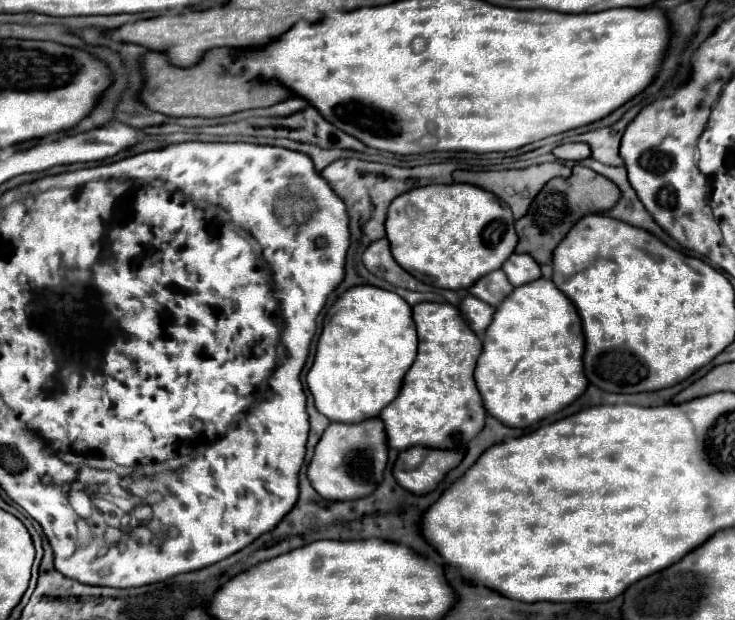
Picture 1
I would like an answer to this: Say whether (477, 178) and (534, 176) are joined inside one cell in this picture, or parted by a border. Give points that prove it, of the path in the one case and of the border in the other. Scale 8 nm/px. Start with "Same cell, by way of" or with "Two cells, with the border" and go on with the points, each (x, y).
Same cell, by way of (506, 183)

